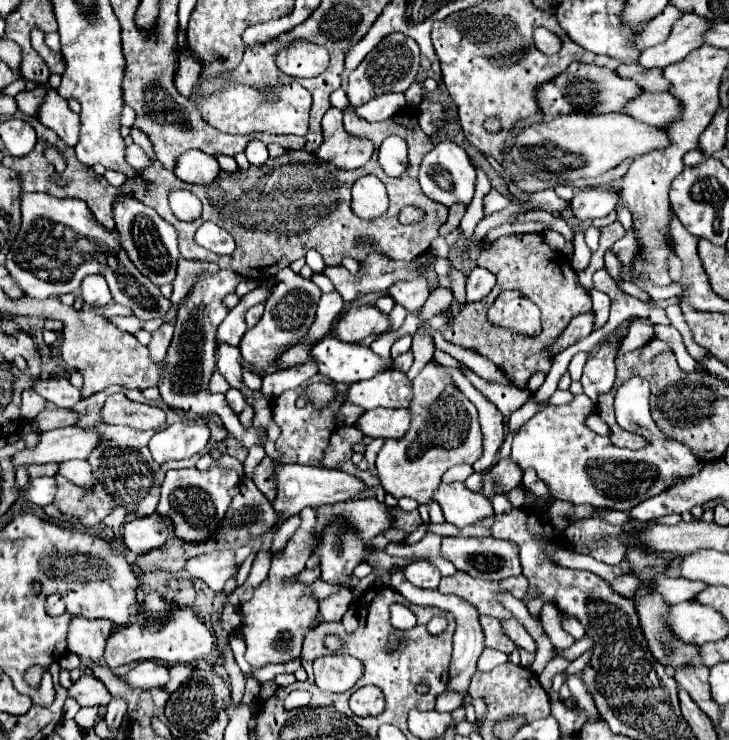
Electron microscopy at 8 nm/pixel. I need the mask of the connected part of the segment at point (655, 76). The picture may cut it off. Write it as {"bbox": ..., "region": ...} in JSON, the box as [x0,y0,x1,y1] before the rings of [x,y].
{"bbox":[618,64,670,92],"region":[[[620,64],[618,72],[624,74],[626,78],[632,78],[634,82],[640,82],[640,86],[644,86],[644,90],[650,92],[668,92],[670,90],[670,82],[662,76],[660,68],[640,68],[636,64]]]}

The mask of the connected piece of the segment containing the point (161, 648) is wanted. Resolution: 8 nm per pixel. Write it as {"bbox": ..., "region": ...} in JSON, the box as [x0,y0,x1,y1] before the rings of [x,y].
{"bbox":[104,592,214,668],"region":[[[150,592],[146,596],[146,604],[148,604],[148,612],[140,612],[134,624],[116,628],[116,634],[108,638],[104,662],[110,668],[120,668],[120,666],[140,662],[140,660],[178,664],[178,662],[192,662],[196,658],[204,658],[206,654],[210,654],[214,646],[214,636],[194,616],[190,608],[170,606],[158,592]]]}

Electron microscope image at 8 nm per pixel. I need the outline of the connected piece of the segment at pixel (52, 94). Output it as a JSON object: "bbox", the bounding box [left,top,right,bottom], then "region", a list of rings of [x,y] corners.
{"bbox":[38,88,80,146],"region":[[[54,88],[48,90],[38,118],[46,128],[54,130],[66,146],[76,146],[80,142],[80,116],[68,108],[68,102],[60,98]]]}

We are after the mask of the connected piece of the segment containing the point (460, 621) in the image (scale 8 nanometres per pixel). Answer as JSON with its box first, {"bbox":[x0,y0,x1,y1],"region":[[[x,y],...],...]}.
{"bbox":[438,592,484,696],"region":[[[438,592],[438,608],[452,612],[456,618],[454,632],[454,654],[450,662],[450,680],[446,690],[464,696],[468,690],[470,678],[476,672],[476,662],[484,650],[484,634],[478,622],[478,610],[468,606],[468,602]]]}

